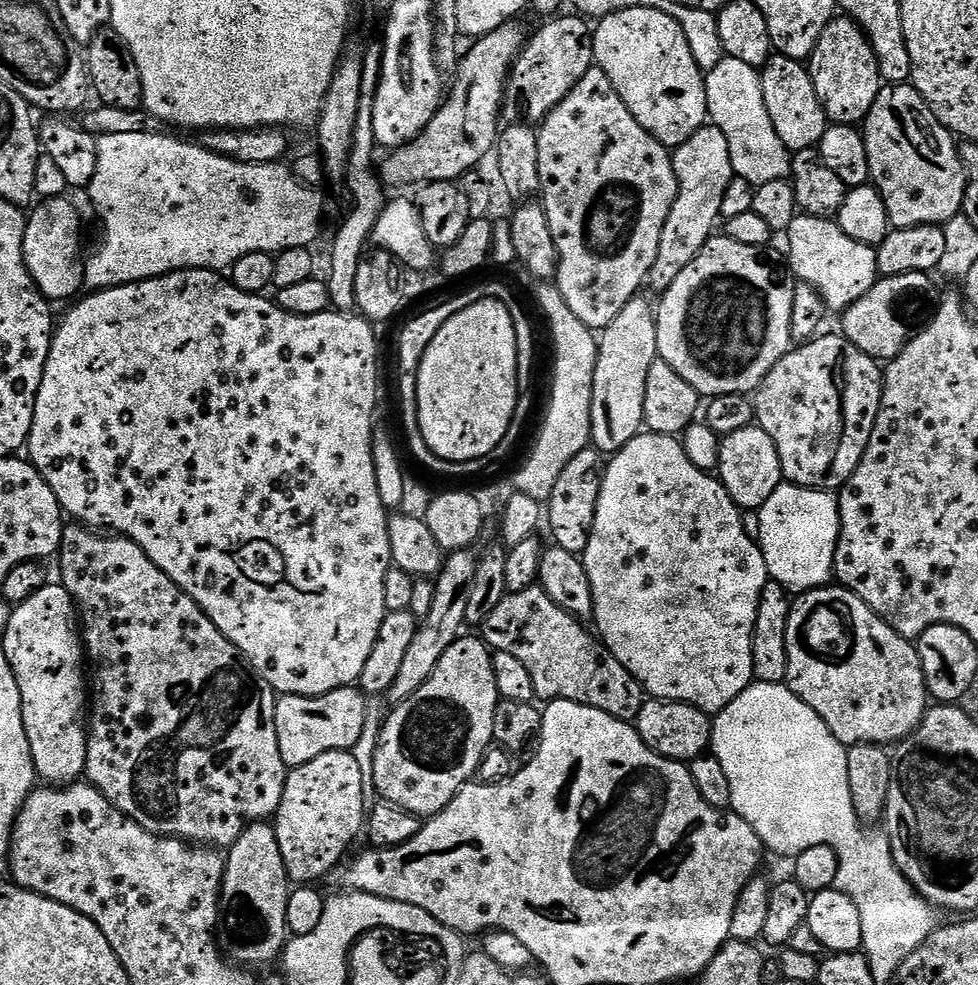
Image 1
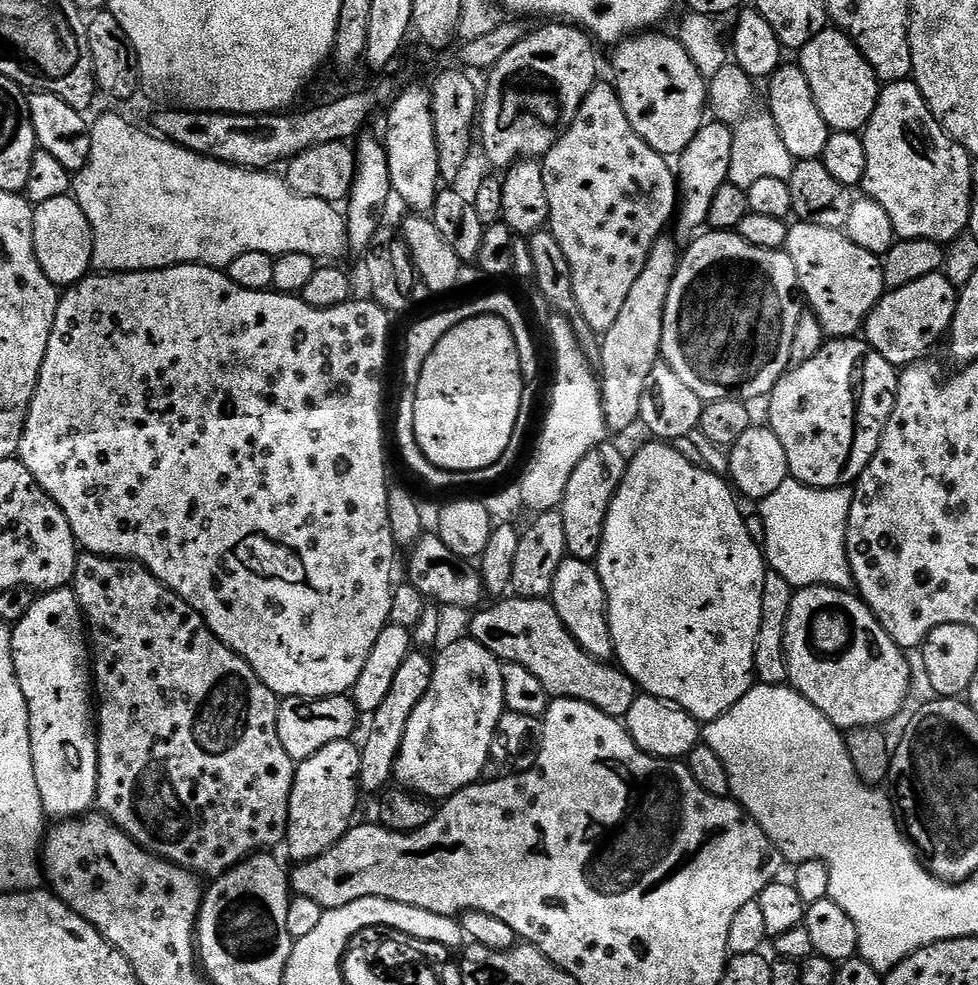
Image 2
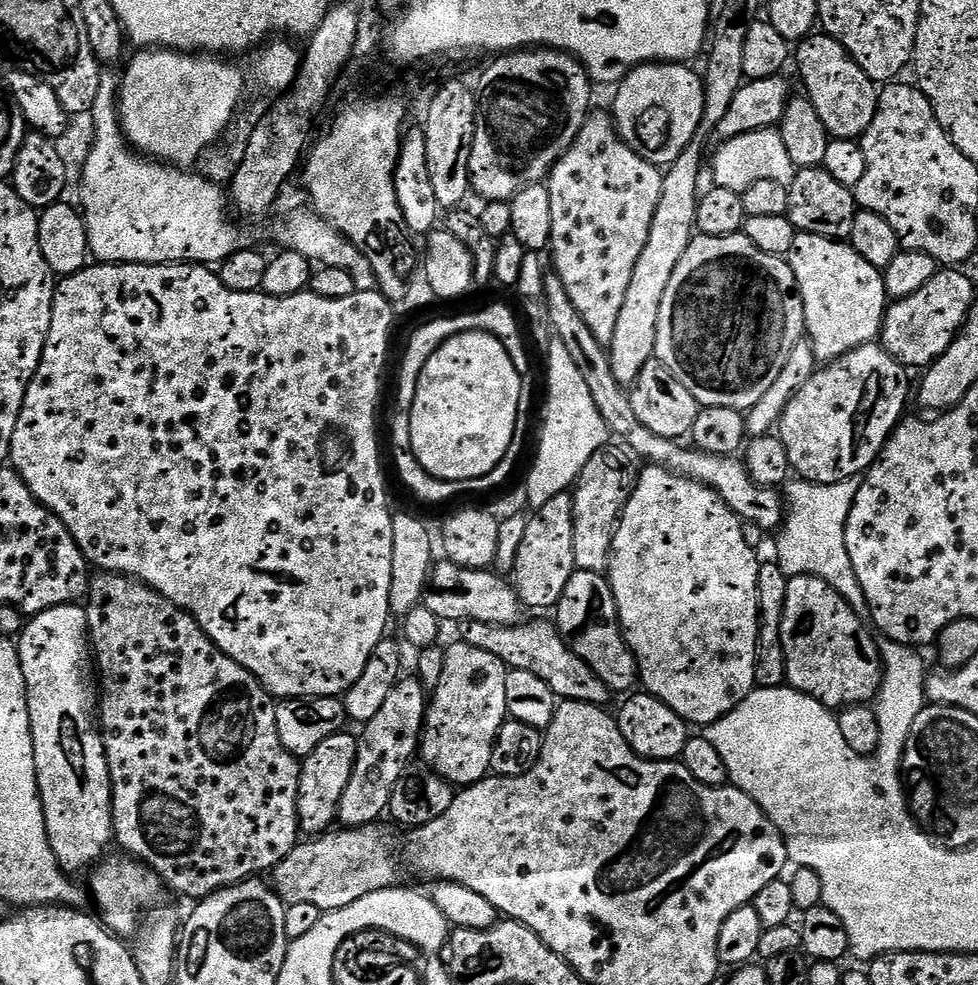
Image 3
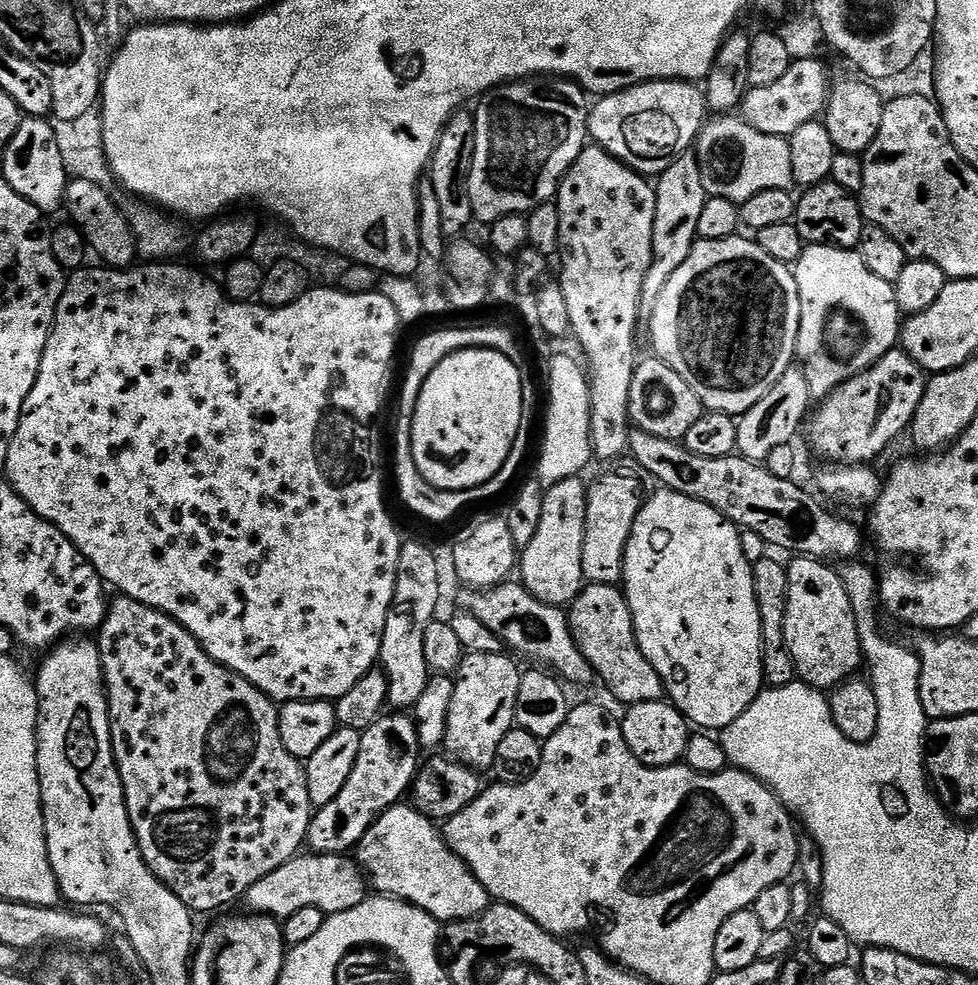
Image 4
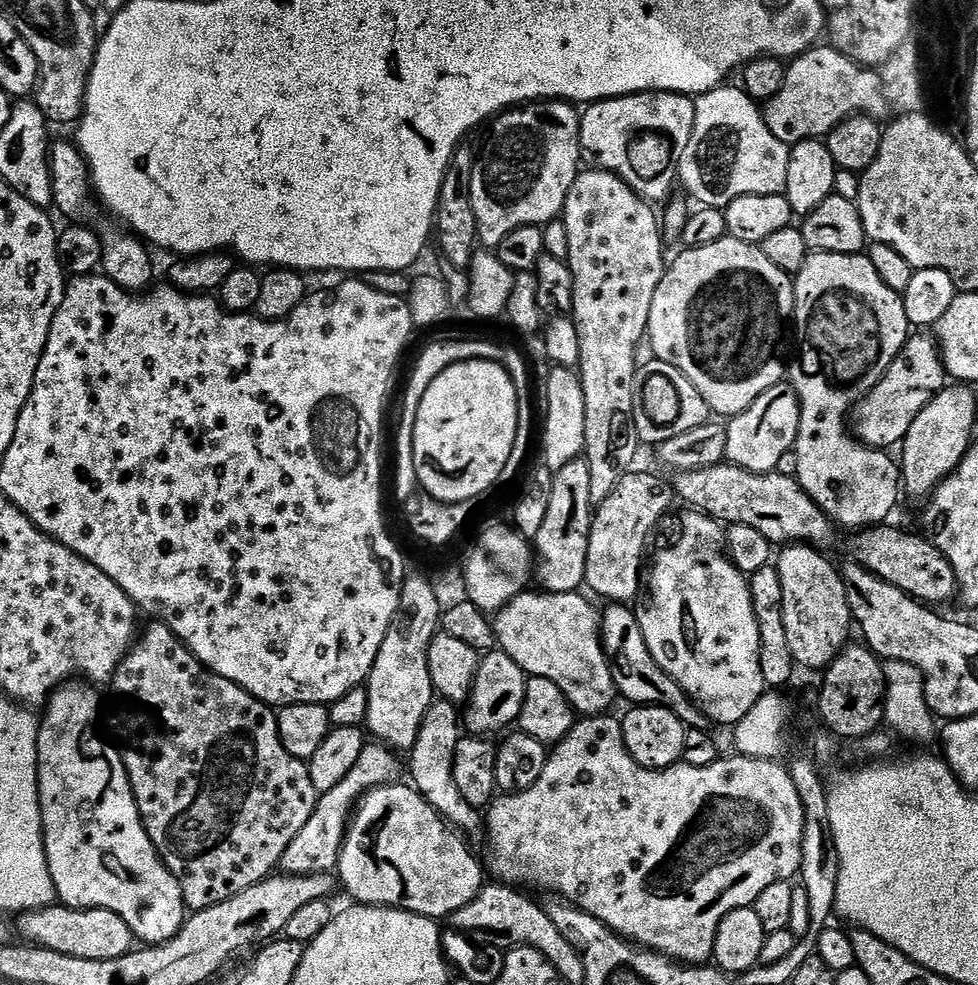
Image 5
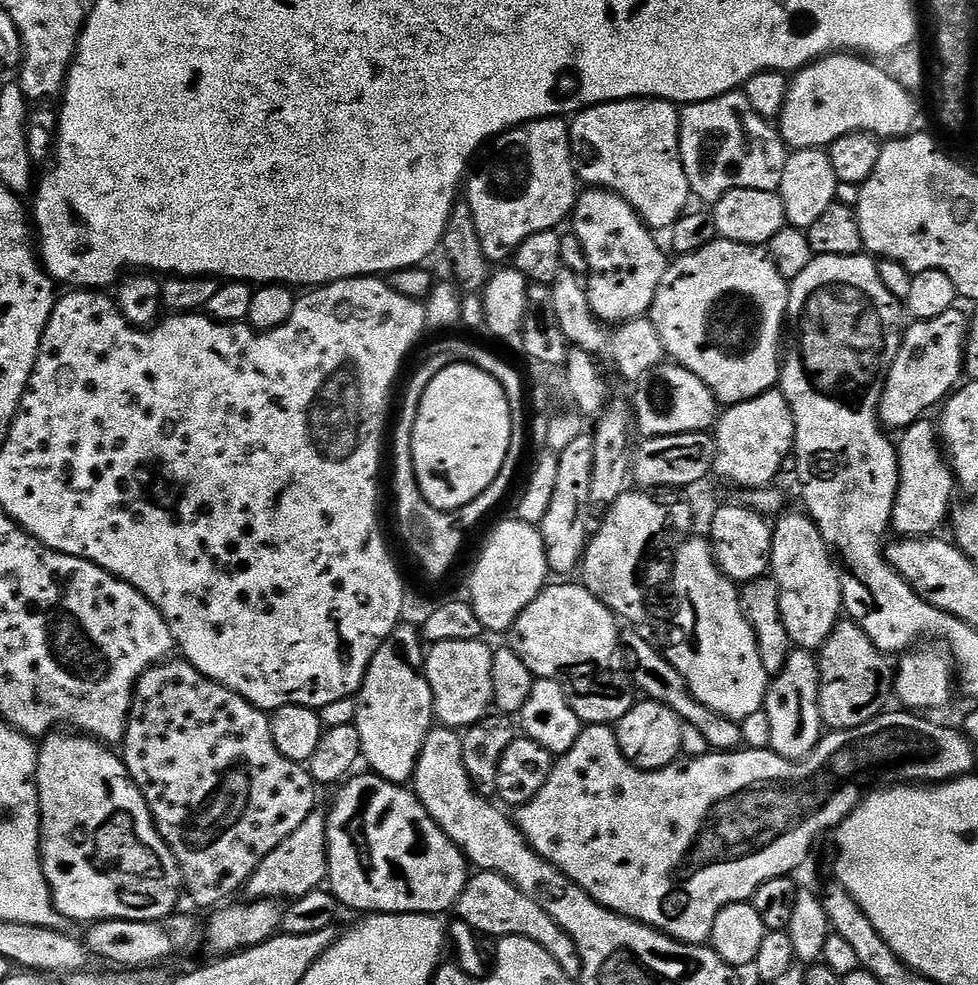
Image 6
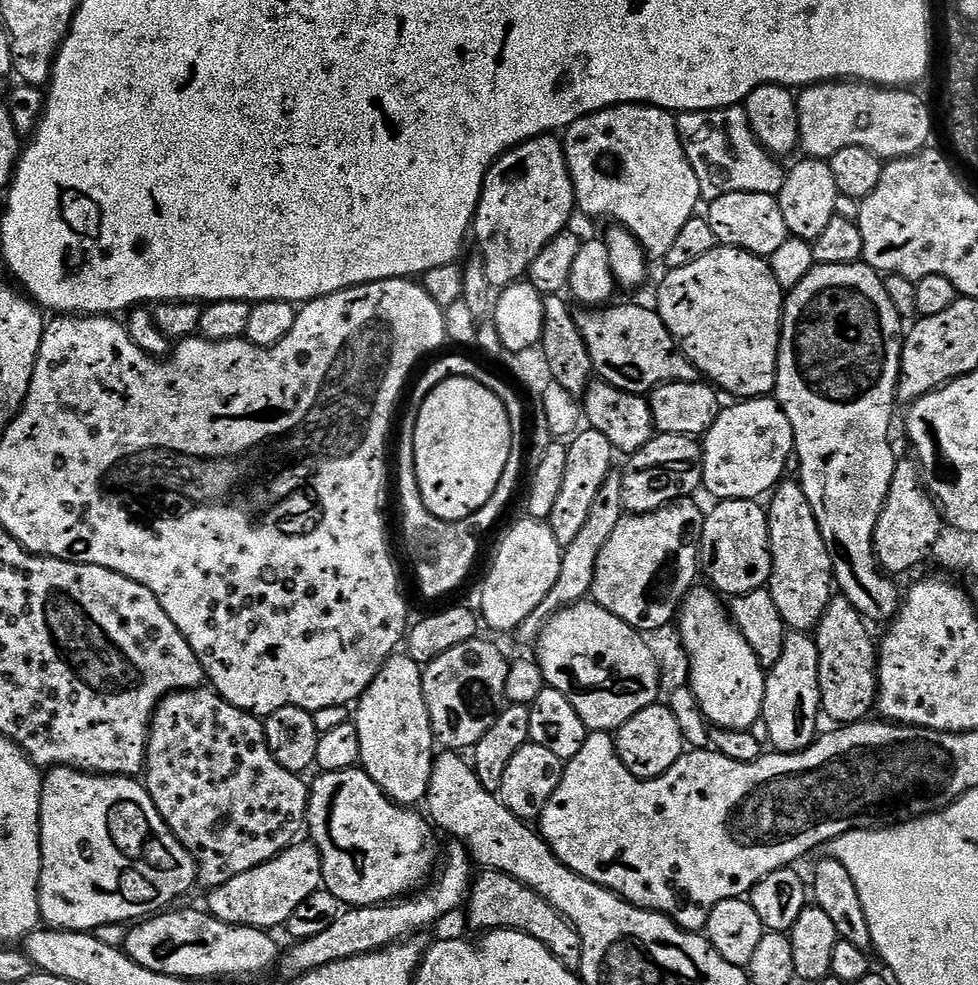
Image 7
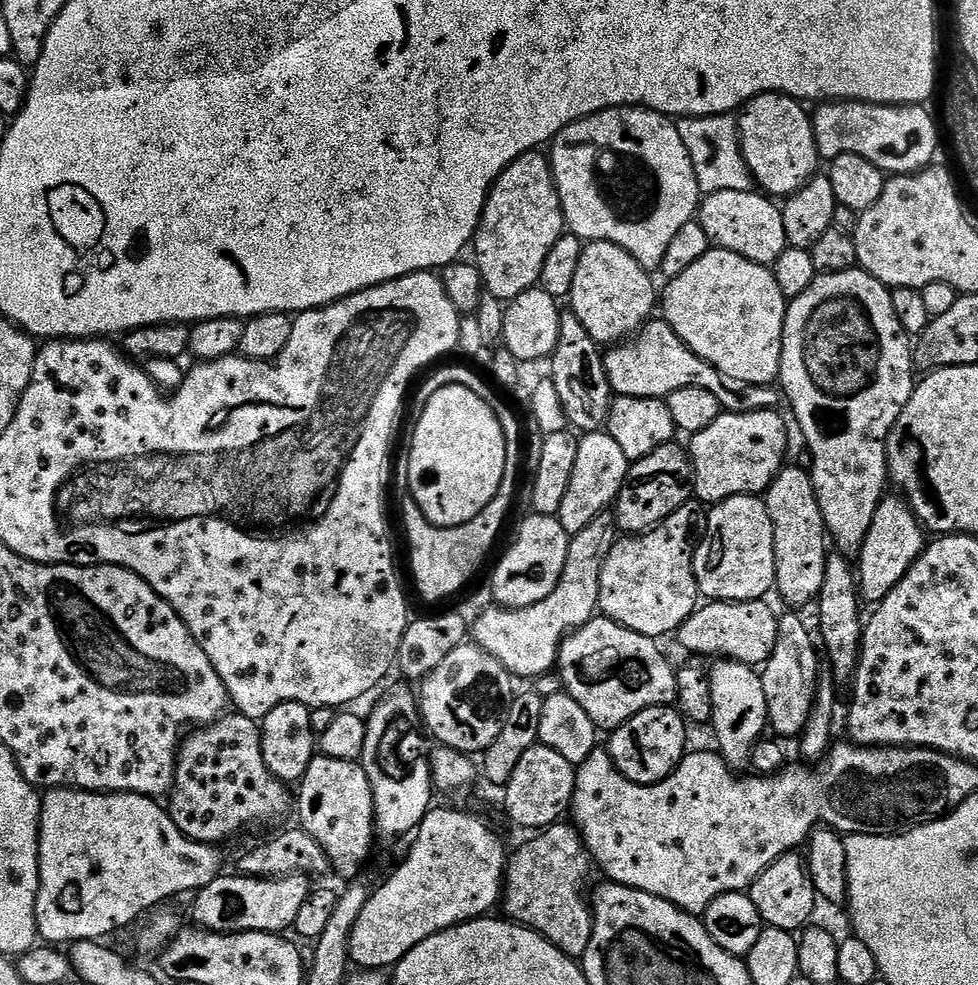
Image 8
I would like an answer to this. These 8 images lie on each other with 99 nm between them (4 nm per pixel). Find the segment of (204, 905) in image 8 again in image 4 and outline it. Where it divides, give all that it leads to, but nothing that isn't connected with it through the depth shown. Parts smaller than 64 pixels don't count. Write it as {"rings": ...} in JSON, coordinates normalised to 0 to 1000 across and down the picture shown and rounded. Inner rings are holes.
{"rings":[[[394,725],[371,740],[366,774],[362,776],[354,798],[350,798],[336,816],[328,816],[322,821],[313,854],[320,866],[359,866],[380,836],[395,821],[402,820],[418,807],[425,785],[431,779],[429,740],[420,726],[401,726],[405,727]]]}

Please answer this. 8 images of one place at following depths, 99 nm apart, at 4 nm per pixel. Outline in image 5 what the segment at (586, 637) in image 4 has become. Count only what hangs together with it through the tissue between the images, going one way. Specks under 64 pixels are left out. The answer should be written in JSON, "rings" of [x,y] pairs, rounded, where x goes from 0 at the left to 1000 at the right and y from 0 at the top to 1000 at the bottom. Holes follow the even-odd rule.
{"rings":[[[626,611],[617,618],[613,625],[613,650],[618,653],[618,662],[626,675],[626,687],[630,693],[631,704],[638,707],[646,717],[670,717],[684,719],[703,739],[713,739],[719,743],[725,742],[724,726],[716,716],[707,709],[669,672],[669,664],[665,664],[665,656],[661,656],[661,648],[656,644],[654,634],[650,629],[650,621],[641,612]]]}

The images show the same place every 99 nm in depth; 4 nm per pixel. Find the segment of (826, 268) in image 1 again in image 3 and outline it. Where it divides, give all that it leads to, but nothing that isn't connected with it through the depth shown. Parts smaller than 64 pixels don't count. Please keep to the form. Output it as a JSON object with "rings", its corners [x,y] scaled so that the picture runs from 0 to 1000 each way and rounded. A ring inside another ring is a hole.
{"rings":[[[815,236],[812,250],[805,258],[805,266],[812,274],[814,292],[822,308],[822,331],[825,344],[830,346],[830,354],[835,366],[850,368],[880,353],[883,349],[891,349],[899,342],[904,330],[904,318],[908,316],[910,302],[904,289],[904,278],[895,272],[881,258],[872,254],[870,247],[850,244],[836,238]]]}

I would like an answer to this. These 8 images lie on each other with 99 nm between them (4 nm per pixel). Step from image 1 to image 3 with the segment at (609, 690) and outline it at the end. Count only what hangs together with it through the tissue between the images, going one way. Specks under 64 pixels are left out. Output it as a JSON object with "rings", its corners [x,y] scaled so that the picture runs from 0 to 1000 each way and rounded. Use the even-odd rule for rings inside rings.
{"rings":[[[548,629],[526,635],[501,634],[485,630],[473,630],[470,635],[471,651],[505,664],[520,679],[541,680],[550,684],[569,702],[570,708],[577,711],[595,711],[598,715],[621,716],[624,702],[618,690],[607,684],[607,680],[591,664],[581,657],[577,647],[570,641],[567,632]]]}

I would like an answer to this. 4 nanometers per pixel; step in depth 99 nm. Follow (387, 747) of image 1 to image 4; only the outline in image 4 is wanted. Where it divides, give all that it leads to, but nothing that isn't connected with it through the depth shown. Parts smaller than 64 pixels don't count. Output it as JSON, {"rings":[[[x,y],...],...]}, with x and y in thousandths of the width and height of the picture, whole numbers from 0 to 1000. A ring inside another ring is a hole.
{"rings":[[[479,662],[470,671],[462,696],[454,755],[465,771],[487,782],[508,775],[509,757],[528,734],[528,710],[534,682],[528,679],[522,665],[515,665],[511,662]]]}

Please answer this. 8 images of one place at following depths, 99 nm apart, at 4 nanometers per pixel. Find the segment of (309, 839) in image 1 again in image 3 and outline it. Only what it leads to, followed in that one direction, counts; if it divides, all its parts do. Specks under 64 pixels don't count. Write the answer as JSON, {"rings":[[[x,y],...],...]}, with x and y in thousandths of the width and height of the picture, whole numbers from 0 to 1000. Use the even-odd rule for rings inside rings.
{"rings":[[[353,741],[333,749],[316,768],[310,769],[307,778],[307,805],[305,806],[305,830],[307,844],[322,851],[345,836],[348,811],[358,794],[360,779],[364,773],[365,748]]]}

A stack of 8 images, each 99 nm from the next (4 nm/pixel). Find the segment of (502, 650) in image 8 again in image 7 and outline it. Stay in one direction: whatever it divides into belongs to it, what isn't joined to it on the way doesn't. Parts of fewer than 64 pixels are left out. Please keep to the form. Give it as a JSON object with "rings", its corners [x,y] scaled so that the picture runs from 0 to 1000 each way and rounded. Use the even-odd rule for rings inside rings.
{"rings":[[[628,477],[622,482],[620,489],[616,489],[616,497],[611,497],[611,503],[608,504],[607,511],[603,514],[603,522],[595,538],[588,544],[587,550],[583,550],[576,557],[573,565],[573,582],[571,591],[566,591],[566,599],[558,603],[550,619],[546,619],[546,623],[542,623],[542,627],[538,627],[538,631],[532,635],[530,646],[540,652],[547,651],[552,644],[552,639],[559,634],[564,624],[585,613],[594,612],[604,602],[607,595],[607,575],[611,575],[611,562],[616,562],[616,554],[620,554],[624,542],[628,542],[632,530],[638,523],[640,521],[636,510],[636,485],[634,479]]]}

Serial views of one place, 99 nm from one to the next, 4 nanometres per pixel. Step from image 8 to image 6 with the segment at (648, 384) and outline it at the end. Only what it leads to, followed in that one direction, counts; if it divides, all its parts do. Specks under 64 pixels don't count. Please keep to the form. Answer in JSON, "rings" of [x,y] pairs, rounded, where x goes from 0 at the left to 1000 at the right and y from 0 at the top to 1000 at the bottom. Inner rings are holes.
{"rings":[[[575,274],[569,285],[562,289],[562,304],[564,314],[571,319],[572,330],[575,331],[575,337],[579,339],[582,350],[611,361],[613,357],[612,364],[619,371],[622,369],[636,385],[653,388],[680,369],[681,358],[677,351],[677,343],[667,330],[666,324],[641,325],[639,329],[629,330],[628,334],[619,331],[605,317],[598,285],[590,277]],[[588,321],[597,321],[597,329],[584,329],[581,325],[587,324]]]}

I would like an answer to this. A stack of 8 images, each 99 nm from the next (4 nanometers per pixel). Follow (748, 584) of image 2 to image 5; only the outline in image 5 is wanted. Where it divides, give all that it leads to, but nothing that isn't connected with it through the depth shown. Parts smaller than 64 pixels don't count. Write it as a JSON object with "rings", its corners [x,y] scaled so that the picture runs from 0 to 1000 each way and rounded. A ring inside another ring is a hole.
{"rings":[[[699,518],[691,549],[673,557],[668,569],[666,565],[661,581],[661,601],[667,606],[652,617],[650,629],[661,648],[661,656],[665,656],[665,664],[669,664],[669,672],[720,720],[729,736],[751,737],[763,729],[771,713],[781,706],[783,695],[779,688],[775,627],[767,607],[765,585],[754,579],[744,565],[741,533],[720,520]]]}

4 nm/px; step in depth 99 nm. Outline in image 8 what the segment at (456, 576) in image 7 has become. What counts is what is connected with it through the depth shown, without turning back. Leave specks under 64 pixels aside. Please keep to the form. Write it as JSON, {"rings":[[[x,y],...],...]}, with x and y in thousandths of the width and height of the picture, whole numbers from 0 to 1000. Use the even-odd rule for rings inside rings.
{"rings":[[[447,373],[442,383],[430,392],[426,393],[425,407],[420,407],[419,418],[422,423],[429,422],[431,416],[436,412],[436,408],[448,396],[452,396],[458,390],[476,390],[481,396],[485,396],[485,400],[498,404],[498,408],[505,416],[505,420],[509,424],[509,428],[515,438],[517,445],[517,477],[513,481],[513,493],[509,493],[509,502],[505,502],[505,506],[500,512],[494,516],[491,521],[481,530],[476,530],[472,534],[464,534],[463,536],[450,536],[447,532],[439,532],[438,528],[431,522],[431,518],[419,506],[414,507],[413,512],[413,540],[417,543],[417,564],[421,568],[421,585],[425,588],[425,597],[429,600],[429,605],[434,609],[454,609],[457,605],[462,605],[465,601],[470,601],[483,589],[483,584],[490,579],[495,573],[495,568],[503,560],[503,555],[507,552],[507,547],[511,544],[511,539],[515,536],[515,531],[519,528],[519,519],[524,516],[524,507],[528,504],[528,486],[532,483],[532,426],[528,423],[528,418],[514,406],[511,402],[502,402],[503,394],[486,378],[483,374],[450,374]]]}

